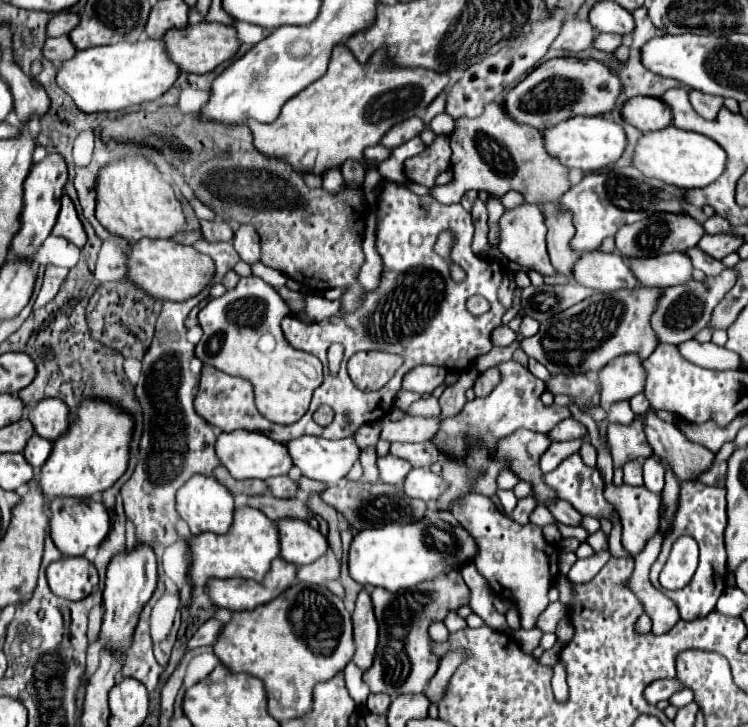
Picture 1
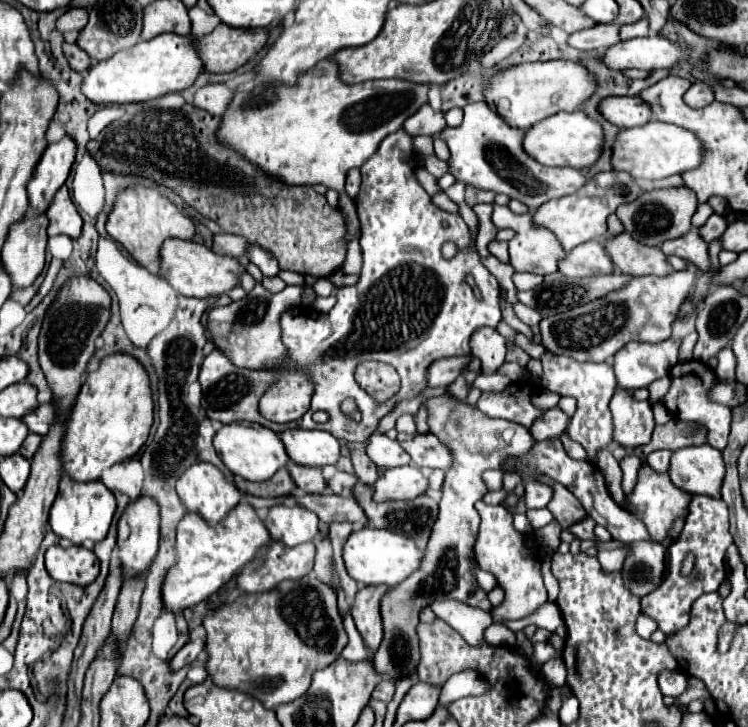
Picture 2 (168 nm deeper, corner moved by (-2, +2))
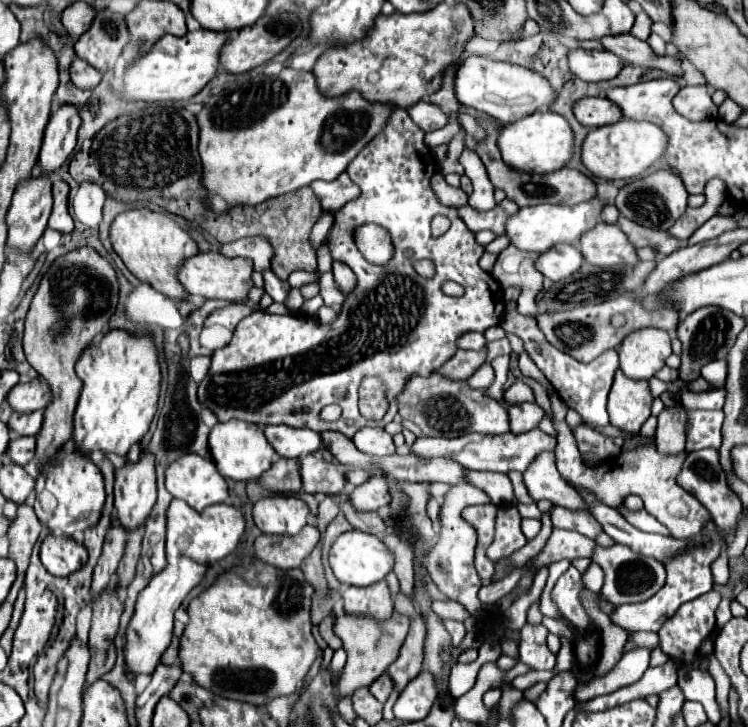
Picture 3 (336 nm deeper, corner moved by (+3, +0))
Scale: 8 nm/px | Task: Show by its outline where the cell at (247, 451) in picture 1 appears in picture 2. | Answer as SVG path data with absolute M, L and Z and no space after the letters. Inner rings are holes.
M237 421L237 423L223 425L215 433L213 445L215 445L215 451L221 457L223 465L233 475L241 475L243 479L249 479L249 481L265 481L265 479L271 479L289 461L287 451L285 451L285 445L279 439L279 435L273 433L267 427L257 425L257 423L251 423L251 421Z

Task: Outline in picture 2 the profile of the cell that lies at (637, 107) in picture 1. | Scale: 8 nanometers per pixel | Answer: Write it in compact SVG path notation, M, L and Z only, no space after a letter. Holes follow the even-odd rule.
M607 97L601 101L601 115L625 129L625 127L639 127L651 119L651 109L641 97Z

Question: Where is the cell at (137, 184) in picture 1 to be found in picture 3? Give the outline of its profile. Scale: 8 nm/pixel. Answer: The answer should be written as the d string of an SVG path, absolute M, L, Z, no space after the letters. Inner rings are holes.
M132 209L132 211L120 213L112 221L110 241L112 241L114 251L124 261L124 265L140 281L146 281L148 285L156 287L156 291L162 291L170 299L186 297L186 291L176 279L174 269L184 257L198 253L198 247L196 247L196 241L186 231L182 231L168 215L156 213L156 211L152 213L150 209Z

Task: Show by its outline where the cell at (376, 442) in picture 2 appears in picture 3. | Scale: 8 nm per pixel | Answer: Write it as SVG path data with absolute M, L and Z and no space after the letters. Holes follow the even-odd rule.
M364 427L364 429L360 429L360 431L352 437L352 441L354 441L354 445L358 447L358 451L368 453L368 455L384 457L384 455L394 455L394 453L396 453L392 435L388 435L384 429Z

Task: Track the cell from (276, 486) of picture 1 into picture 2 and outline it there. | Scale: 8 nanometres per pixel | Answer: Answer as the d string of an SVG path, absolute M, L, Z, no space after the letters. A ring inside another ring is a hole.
M289 463L287 469L297 487L303 489L305 493L323 493L327 489L327 481L323 479L323 469L309 469L297 463Z

